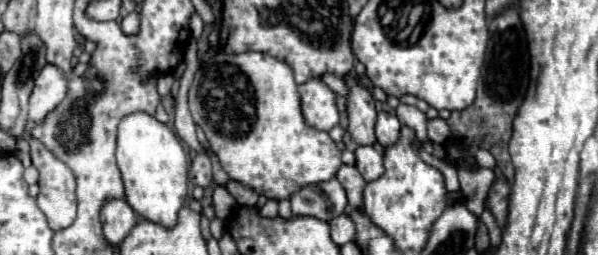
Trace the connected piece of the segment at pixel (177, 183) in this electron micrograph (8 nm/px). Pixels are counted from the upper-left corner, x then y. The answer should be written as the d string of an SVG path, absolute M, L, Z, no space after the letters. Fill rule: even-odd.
M129 114L119 124L117 134L117 168L125 184L129 206L145 220L173 228L177 212L187 198L187 154L177 134L149 114Z

